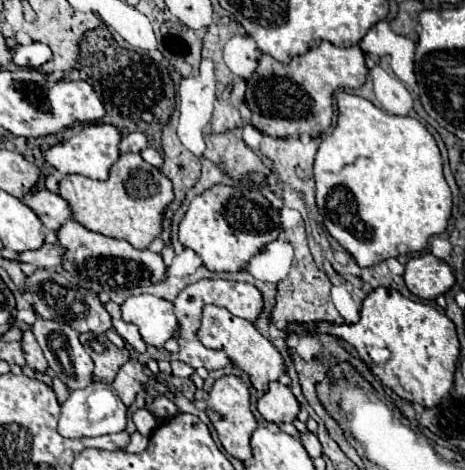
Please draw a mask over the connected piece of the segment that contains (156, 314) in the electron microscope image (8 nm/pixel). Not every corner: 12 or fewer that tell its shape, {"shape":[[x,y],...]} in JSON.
{"shape":[[128,296],[122,320],[148,346],[162,348],[176,328],[172,304]]}

